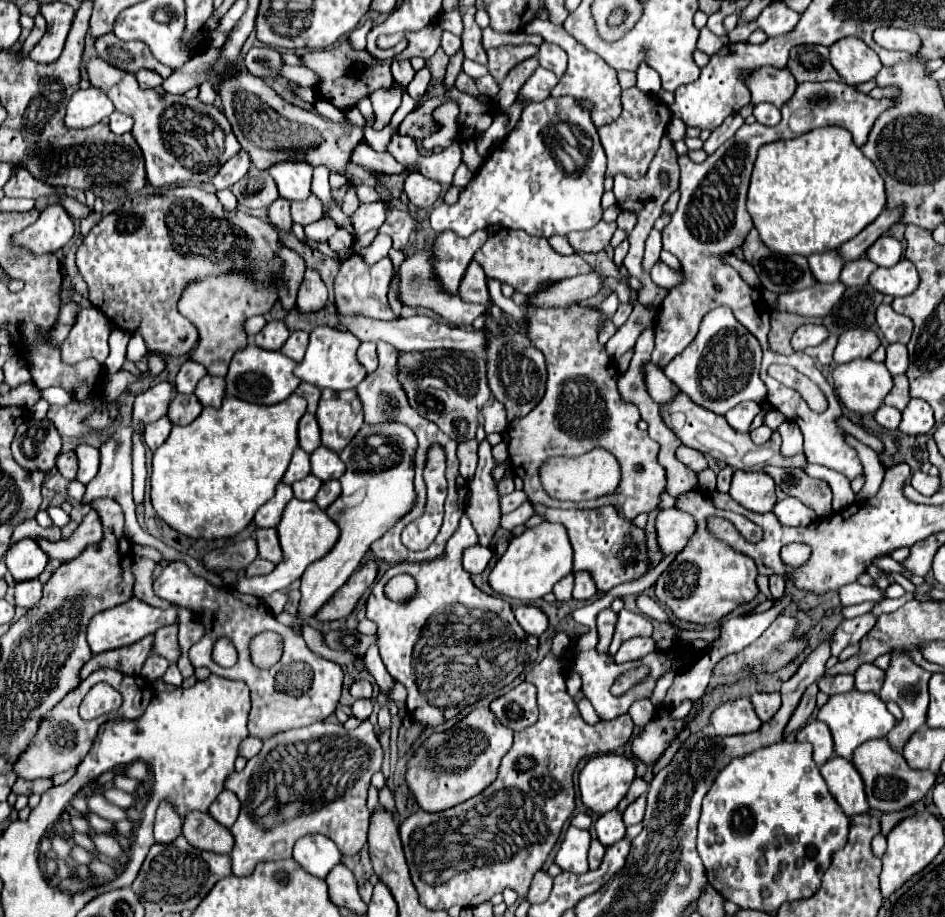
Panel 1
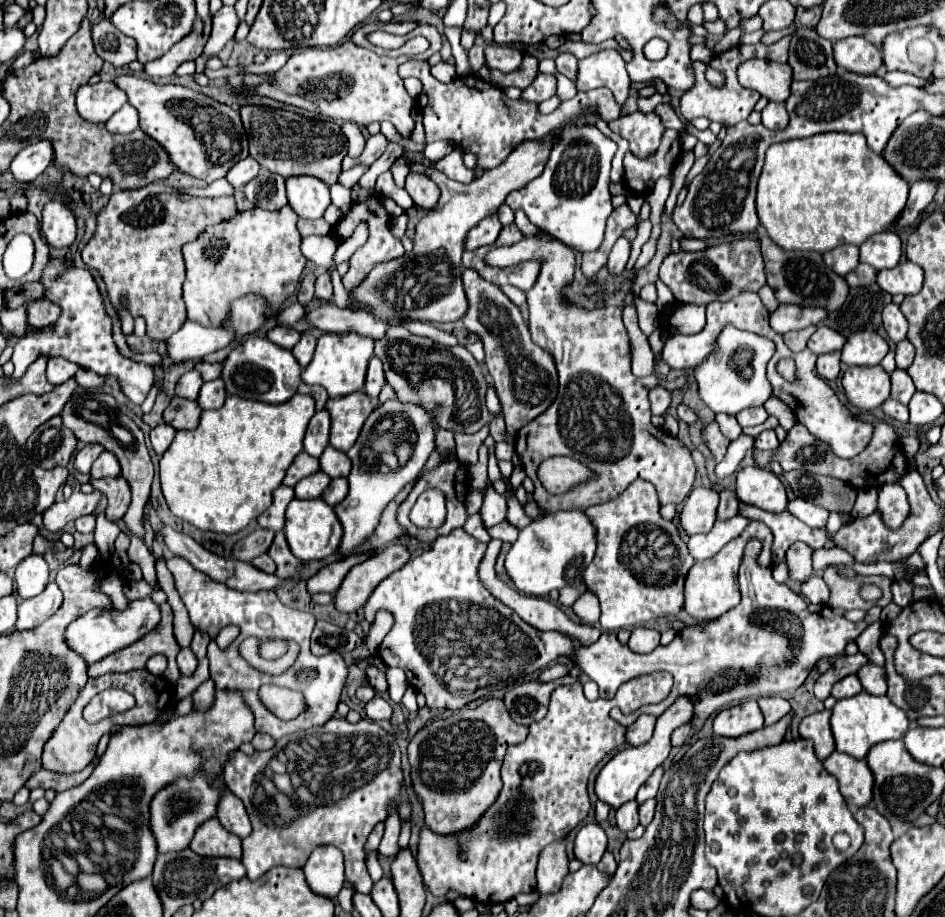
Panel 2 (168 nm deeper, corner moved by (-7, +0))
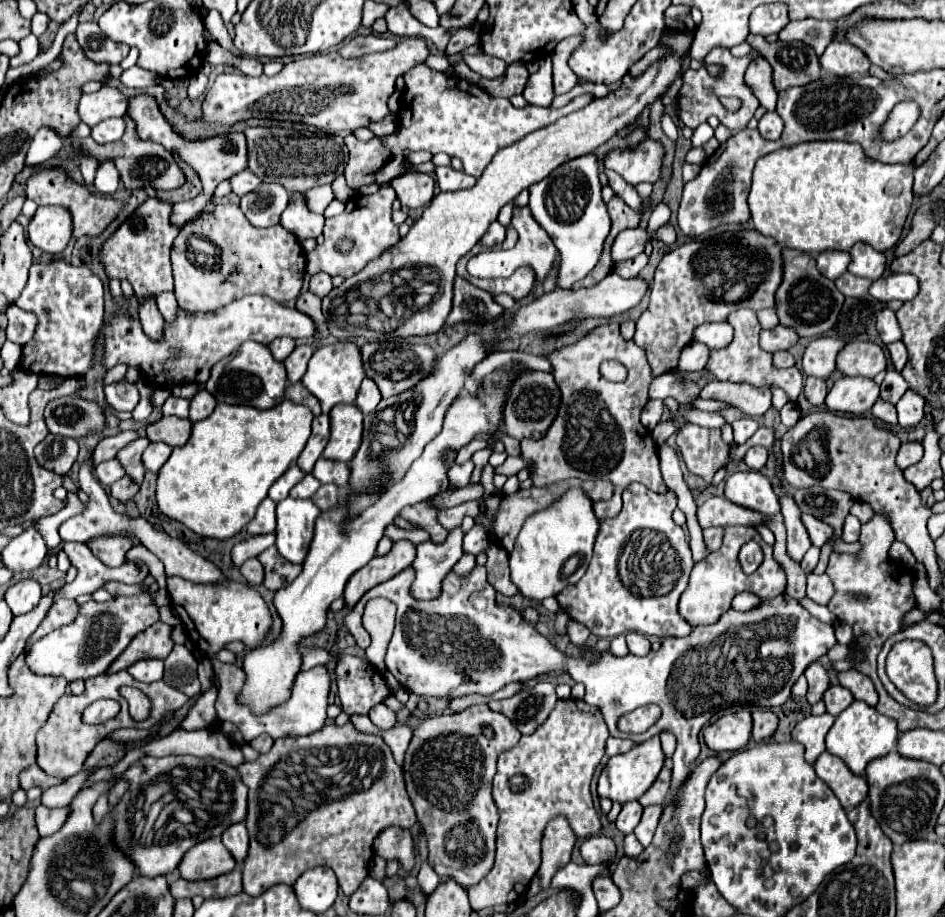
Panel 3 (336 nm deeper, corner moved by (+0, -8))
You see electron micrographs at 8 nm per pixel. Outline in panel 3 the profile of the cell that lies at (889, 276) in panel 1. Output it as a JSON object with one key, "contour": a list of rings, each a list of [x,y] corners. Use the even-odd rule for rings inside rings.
{"contour":[[[890,274],[872,282],[870,294],[880,302],[912,300],[918,294],[918,278],[912,274]]]}

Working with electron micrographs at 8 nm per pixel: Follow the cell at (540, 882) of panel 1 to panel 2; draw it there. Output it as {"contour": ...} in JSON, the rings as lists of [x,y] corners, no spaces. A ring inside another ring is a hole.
{"contour":[[[555,840],[549,844],[541,856],[539,856],[539,866],[537,866],[537,892],[539,894],[551,894],[561,888],[561,882],[565,874],[569,872],[567,868],[569,858],[567,858],[567,844],[563,840]]]}

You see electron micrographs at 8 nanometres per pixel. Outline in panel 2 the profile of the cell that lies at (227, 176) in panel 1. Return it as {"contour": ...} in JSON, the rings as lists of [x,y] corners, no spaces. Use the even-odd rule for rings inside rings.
{"contour":[[[247,156],[245,160],[239,160],[229,172],[227,172],[227,182],[233,188],[245,188],[245,184],[249,184],[249,180],[253,180],[259,174],[259,164],[255,158]]]}

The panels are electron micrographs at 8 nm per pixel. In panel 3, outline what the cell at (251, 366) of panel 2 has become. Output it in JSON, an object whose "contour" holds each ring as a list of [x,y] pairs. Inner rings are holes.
{"contour":[[[246,342],[238,348],[238,352],[230,354],[226,360],[220,360],[206,382],[206,390],[224,404],[246,404],[260,410],[268,410],[278,406],[284,400],[284,390],[288,386],[288,374],[284,362],[278,362],[268,346]]]}

